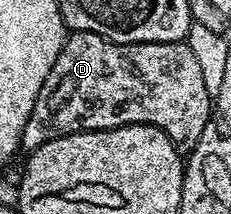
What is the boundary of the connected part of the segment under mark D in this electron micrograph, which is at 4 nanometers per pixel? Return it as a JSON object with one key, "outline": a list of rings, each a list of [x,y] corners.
{"outline":[[[70,31],[65,37],[65,45],[59,50],[59,58],[55,58],[51,74],[47,74],[35,98],[35,106],[21,135],[21,148],[32,150],[48,140],[80,131],[102,132],[124,124],[150,124],[165,131],[177,145],[178,152],[188,154],[199,142],[203,126],[209,124],[209,108],[211,112],[211,97],[203,86],[199,63],[185,42],[112,44],[99,34]]]}

